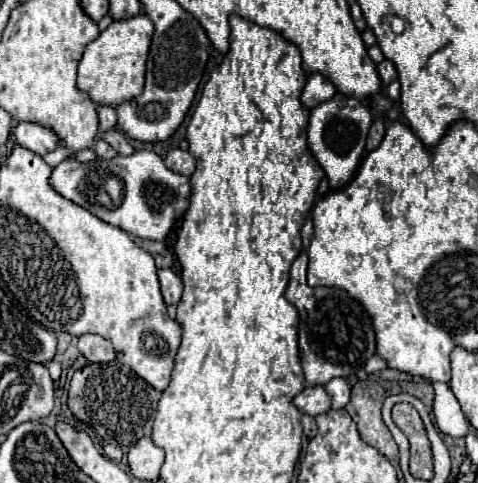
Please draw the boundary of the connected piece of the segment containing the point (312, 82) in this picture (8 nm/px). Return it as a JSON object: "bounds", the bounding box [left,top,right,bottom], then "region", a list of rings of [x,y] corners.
{"bounds":[300,73,336,111],"region":[[[312,73],[312,75],[308,75],[308,81],[304,85],[304,91],[300,95],[300,103],[302,103],[302,107],[312,111],[314,107],[318,107],[318,103],[324,103],[334,93],[336,93],[336,89],[330,79],[326,79],[320,73]]]}

